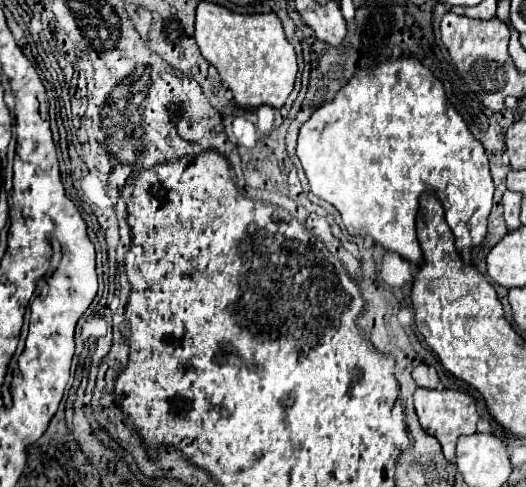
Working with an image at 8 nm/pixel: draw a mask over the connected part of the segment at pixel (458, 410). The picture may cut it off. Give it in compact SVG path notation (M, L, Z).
M417 389L415 395L415 411L417 411L417 417L419 417L419 423L421 427L437 437L437 441L441 443L443 447L443 455L447 461L451 461L455 457L455 445L457 445L457 439L461 435L473 435L475 433L475 425L479 421L479 413L477 413L477 405L475 405L475 399L467 393L461 393L461 391L453 391L453 389L445 389L445 391L433 391L433 389Z

